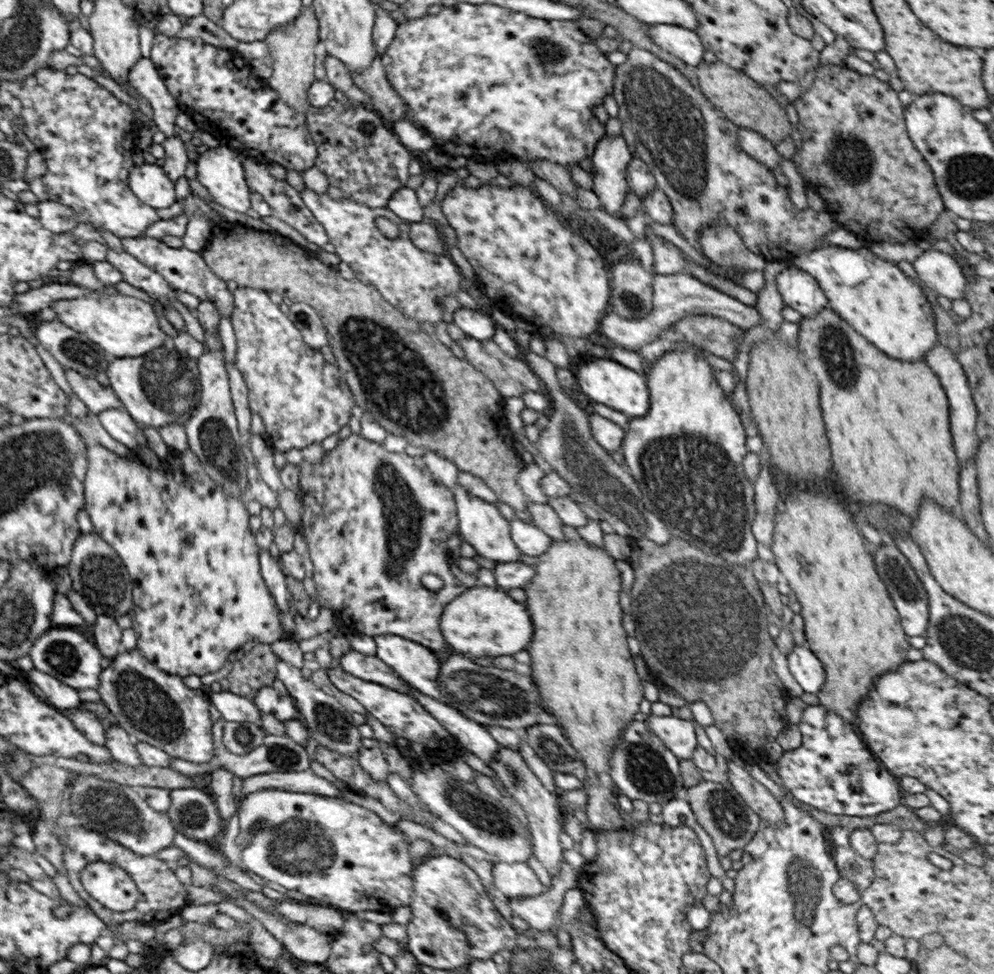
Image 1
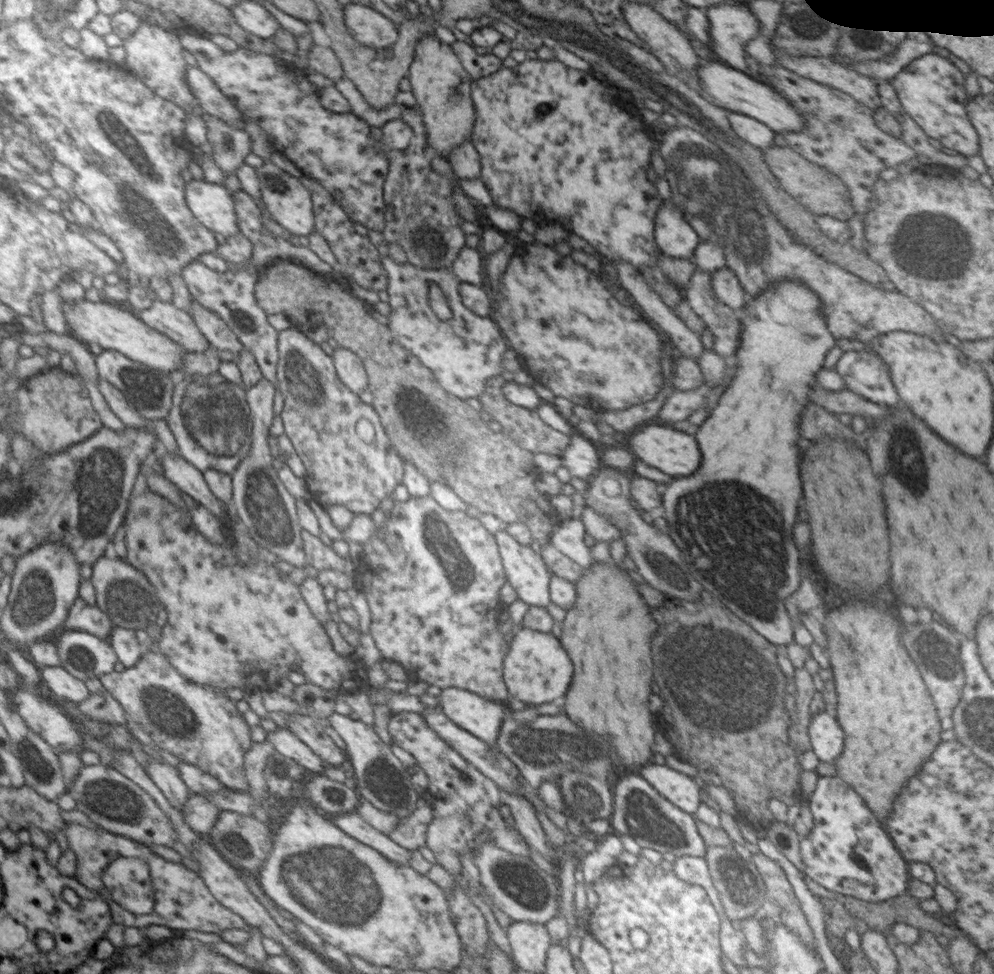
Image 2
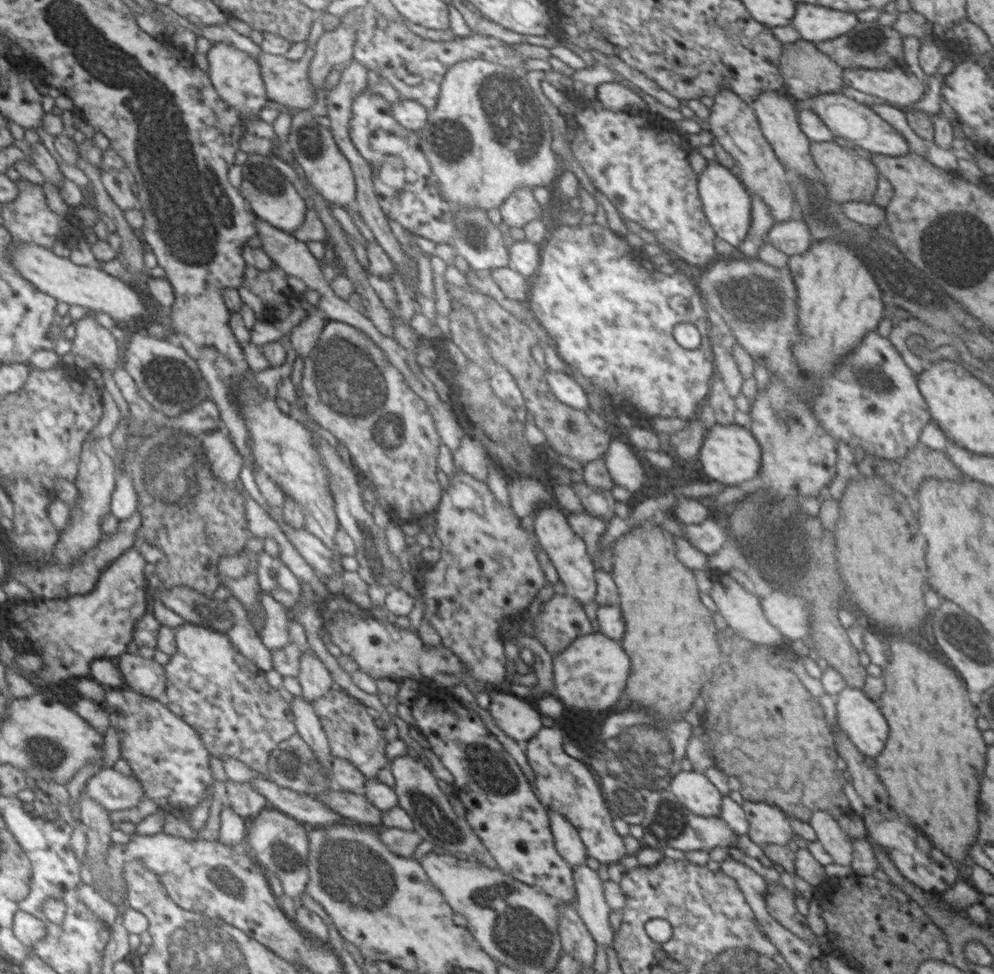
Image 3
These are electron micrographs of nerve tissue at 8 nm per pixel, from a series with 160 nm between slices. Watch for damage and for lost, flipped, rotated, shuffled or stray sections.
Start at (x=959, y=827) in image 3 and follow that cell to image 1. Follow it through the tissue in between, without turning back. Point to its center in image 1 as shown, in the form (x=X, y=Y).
(x=851, y=627)

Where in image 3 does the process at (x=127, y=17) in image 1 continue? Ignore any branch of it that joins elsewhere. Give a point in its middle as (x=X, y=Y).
(x=236, y=77)

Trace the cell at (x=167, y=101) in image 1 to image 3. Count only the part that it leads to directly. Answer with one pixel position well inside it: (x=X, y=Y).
(x=286, y=80)

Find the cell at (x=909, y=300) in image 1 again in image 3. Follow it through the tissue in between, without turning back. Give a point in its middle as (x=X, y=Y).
(x=960, y=405)

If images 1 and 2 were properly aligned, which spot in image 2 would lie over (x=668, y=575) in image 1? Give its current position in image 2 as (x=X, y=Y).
(x=689, y=627)

